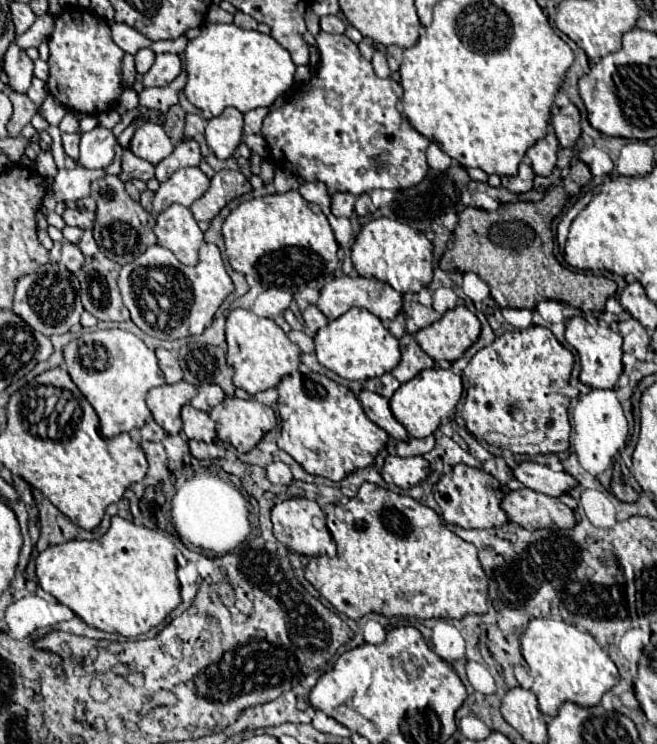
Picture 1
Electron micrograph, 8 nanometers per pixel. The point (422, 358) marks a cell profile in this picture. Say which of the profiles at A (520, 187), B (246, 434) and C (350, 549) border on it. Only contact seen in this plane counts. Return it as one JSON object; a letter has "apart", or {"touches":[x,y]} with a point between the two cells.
{"A":"apart","B":"apart","C":"apart"}

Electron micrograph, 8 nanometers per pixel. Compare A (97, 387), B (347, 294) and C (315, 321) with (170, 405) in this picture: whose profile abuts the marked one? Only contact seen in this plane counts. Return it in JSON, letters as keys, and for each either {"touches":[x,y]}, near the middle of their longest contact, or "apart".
{"A":{"touches":[146,397]},"B":"apart","C":"apart"}

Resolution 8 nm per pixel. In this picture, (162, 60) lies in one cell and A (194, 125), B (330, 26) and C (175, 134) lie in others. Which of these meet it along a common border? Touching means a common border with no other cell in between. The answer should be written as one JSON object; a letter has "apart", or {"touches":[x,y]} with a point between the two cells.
{"A":"apart","B":"apart","C":"apart"}

